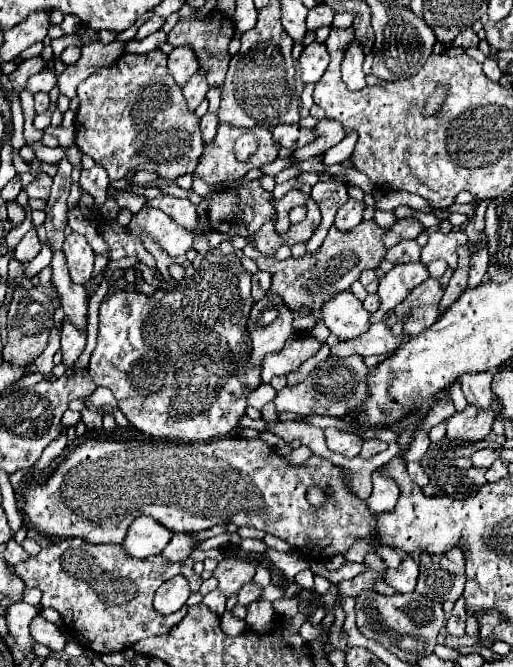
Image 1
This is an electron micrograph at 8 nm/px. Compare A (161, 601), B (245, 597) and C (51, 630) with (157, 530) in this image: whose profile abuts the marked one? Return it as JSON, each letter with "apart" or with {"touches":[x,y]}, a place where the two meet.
{"A":"apart","B":"apart","C":"apart"}

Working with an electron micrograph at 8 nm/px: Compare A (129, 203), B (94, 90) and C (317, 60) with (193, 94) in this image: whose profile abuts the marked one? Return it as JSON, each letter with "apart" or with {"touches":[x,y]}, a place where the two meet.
{"A":"apart","B":{"touches":[186,101]},"C":"apart"}

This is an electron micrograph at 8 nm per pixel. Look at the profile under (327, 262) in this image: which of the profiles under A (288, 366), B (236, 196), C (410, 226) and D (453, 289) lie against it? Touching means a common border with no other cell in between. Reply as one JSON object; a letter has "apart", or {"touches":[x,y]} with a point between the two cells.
{"A":{"touches":[314,339]},"B":{"touches":[260,252]},"C":{"touches":[384,238]},"D":"apart"}

